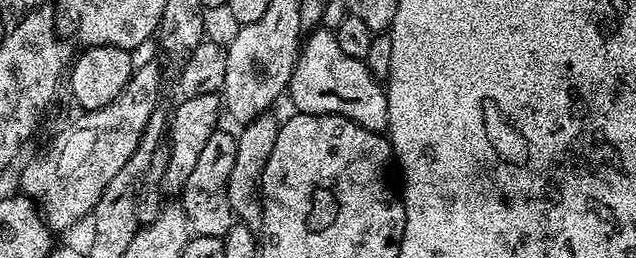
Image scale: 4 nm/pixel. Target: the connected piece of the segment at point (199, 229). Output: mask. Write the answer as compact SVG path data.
M219 126L207 138L203 151L199 154L195 170L191 178L187 178L180 185L181 209L187 214L189 227L198 236L224 237L227 230L235 222L231 202L227 202L227 178L231 178L231 170L235 166L236 135L231 131L224 132L224 127Z

